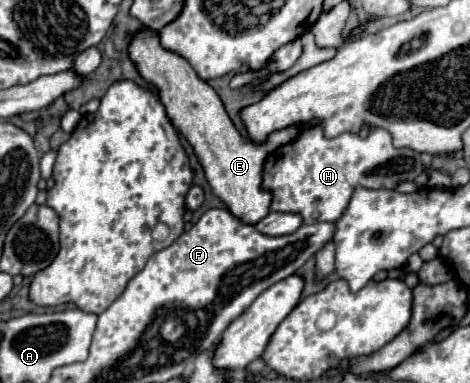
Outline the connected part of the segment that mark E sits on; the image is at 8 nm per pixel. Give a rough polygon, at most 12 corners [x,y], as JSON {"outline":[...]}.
{"outline":[[136,31],[130,61],[194,147],[214,195],[248,225],[268,215],[262,145],[232,125],[216,91],[156,31]]}

